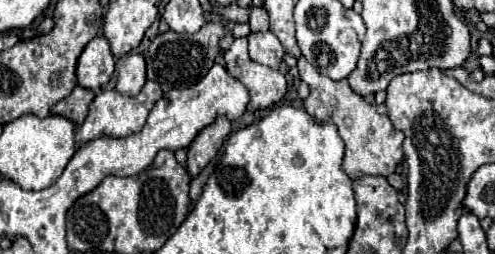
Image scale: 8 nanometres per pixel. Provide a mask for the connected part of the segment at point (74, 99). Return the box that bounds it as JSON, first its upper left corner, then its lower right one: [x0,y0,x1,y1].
[53,86,95,126]

